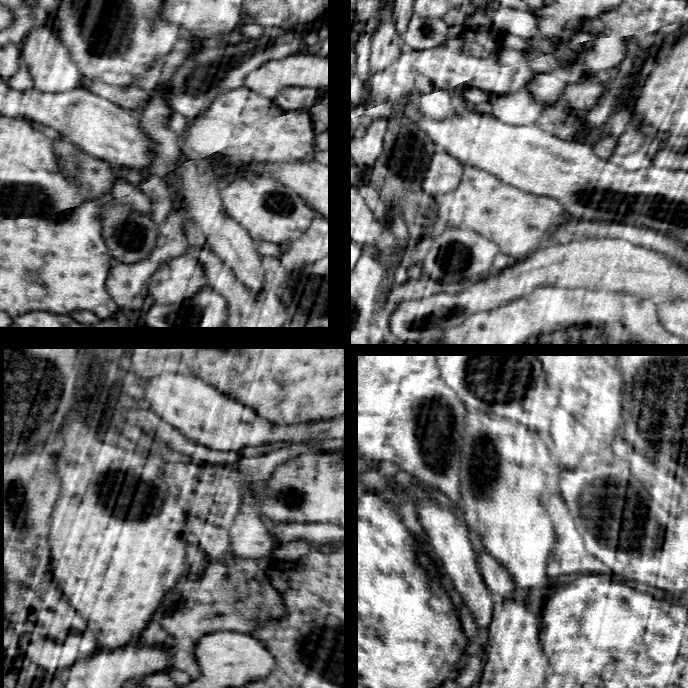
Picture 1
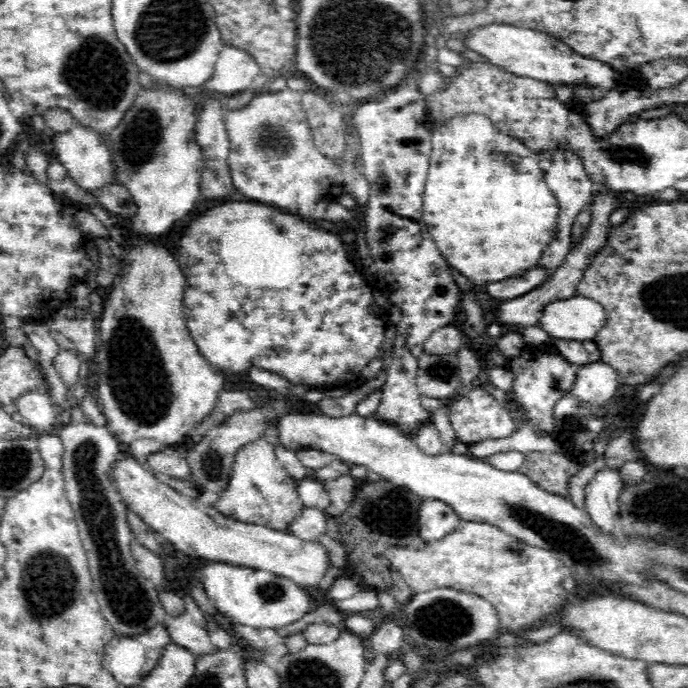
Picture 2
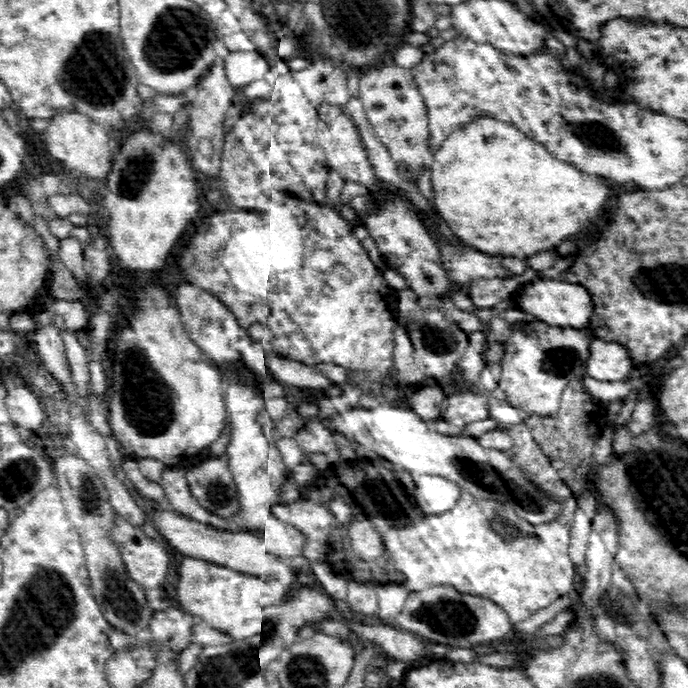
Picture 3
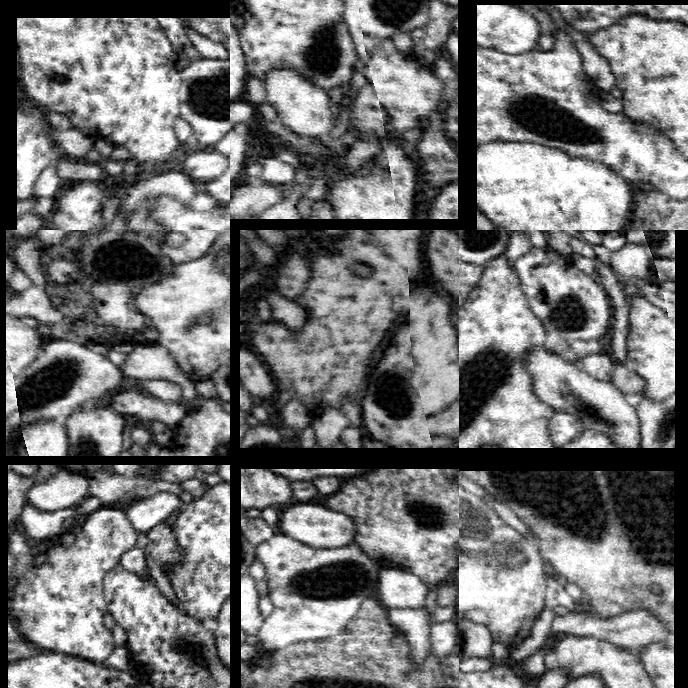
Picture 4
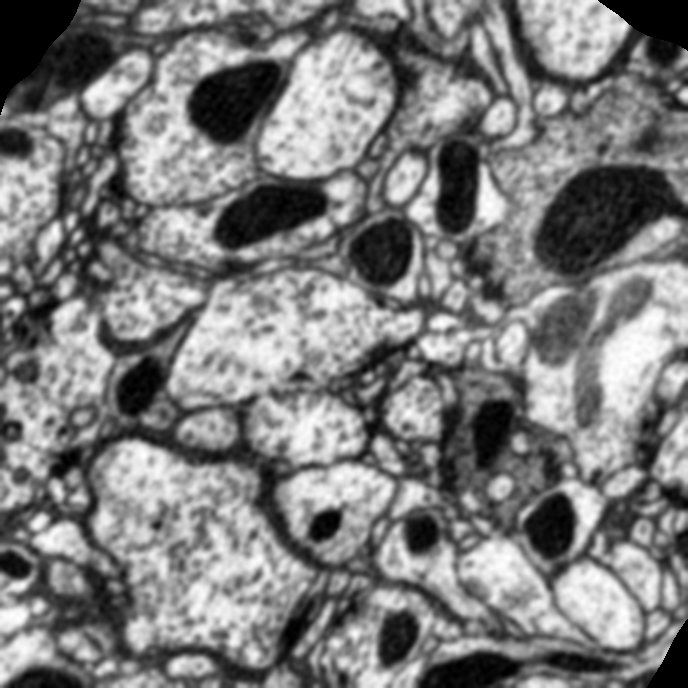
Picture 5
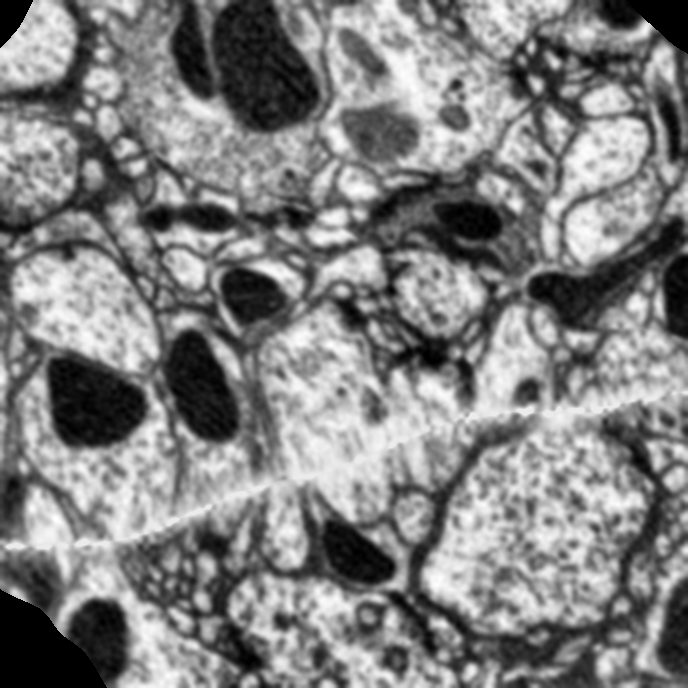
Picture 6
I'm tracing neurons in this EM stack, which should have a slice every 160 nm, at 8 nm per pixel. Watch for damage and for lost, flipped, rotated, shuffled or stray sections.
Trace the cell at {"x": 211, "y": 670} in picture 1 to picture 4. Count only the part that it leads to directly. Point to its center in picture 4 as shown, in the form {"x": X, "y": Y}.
{"x": 314, "y": 525}

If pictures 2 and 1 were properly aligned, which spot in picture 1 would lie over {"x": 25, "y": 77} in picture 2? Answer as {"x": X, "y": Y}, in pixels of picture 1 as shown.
{"x": 363, "y": 415}

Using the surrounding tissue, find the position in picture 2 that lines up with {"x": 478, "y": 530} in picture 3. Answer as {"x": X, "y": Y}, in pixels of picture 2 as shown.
{"x": 477, "y": 543}

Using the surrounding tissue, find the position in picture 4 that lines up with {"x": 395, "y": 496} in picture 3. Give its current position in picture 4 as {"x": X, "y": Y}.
{"x": 150, "y": 259}

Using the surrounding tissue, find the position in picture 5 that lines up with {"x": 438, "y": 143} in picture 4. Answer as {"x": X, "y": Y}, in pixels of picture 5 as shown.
{"x": 123, "y": 374}

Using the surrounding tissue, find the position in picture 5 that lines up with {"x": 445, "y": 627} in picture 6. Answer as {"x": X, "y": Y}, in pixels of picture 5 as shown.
{"x": 76, "y": 489}

